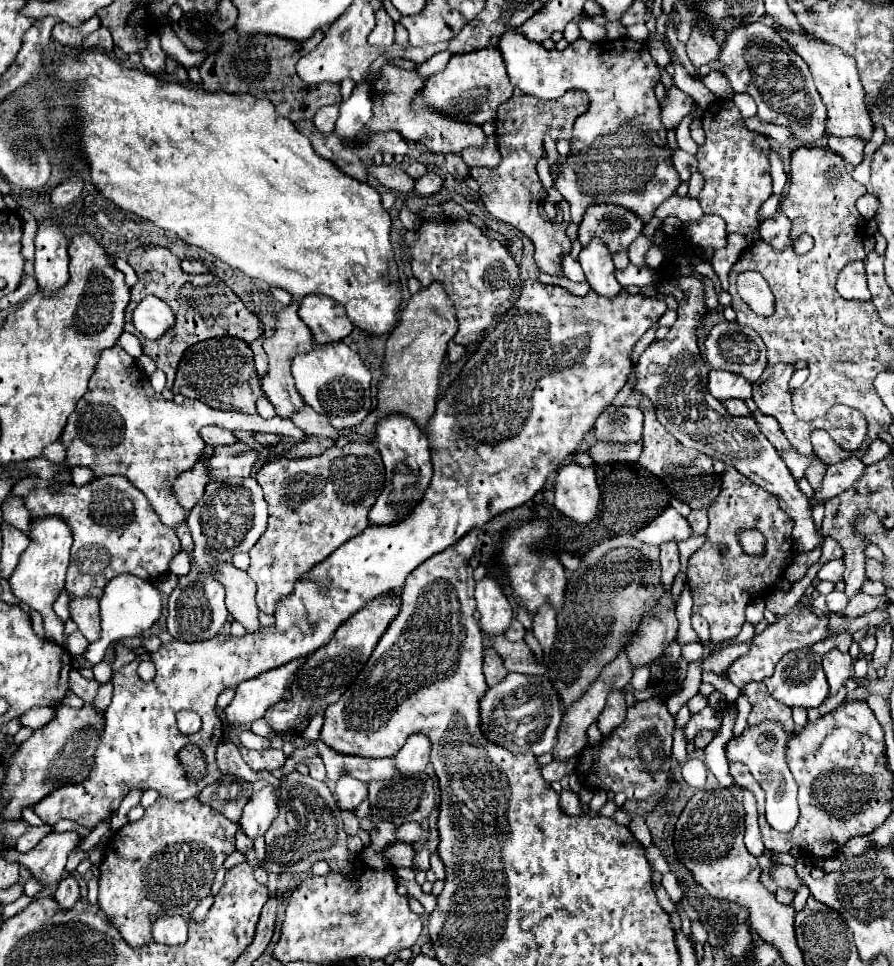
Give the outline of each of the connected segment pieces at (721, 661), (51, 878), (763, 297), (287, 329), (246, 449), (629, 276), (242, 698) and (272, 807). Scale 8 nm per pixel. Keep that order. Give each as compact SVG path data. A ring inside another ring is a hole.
M751 642L725 646L721 652L713 654L713 656L703 658L703 660L701 660L701 668L703 668L705 672L707 672L707 670L711 670L711 672L717 672L717 674L723 674L723 672L729 668L729 664L731 664L733 660L737 660L739 656L747 654L747 652L749 652L749 648L751 648Z
M63 832L63 834L47 834L33 850L27 854L13 850L1 852L3 858L17 858L19 864L29 868L33 878L43 888L53 888L63 878L65 862L69 852L77 846L79 834L77 832Z
M743 272L737 278L737 292L757 314L773 314L773 294L759 272Z
M293 302L279 314L277 330L263 344L263 348L269 356L269 368L267 368L267 374L261 378L261 388L263 388L265 396L269 398L269 402L275 406L277 416L281 416L281 418L291 418L291 414L297 412L297 408L305 406L305 402L301 400L301 394L297 392L297 388L293 384L291 362L293 362L293 356L297 356L299 352L303 354L303 352L313 350L313 336L311 336L311 330L297 316L297 308L299 308L297 302Z
M241 440L235 444L217 446L213 452L213 458L207 462L209 476L211 480L247 478L257 460L259 460L259 452Z
M629 264L623 272L615 272L617 274L617 280L621 286L629 286L629 284L635 284L635 286L647 286L647 284L653 284L653 270L649 272L649 268L639 268L639 266L633 266Z
M299 660L283 664L281 668L269 670L253 680L245 680L237 686L233 702L223 710L229 726L251 726L253 720L263 718L265 710L281 700L287 690L289 676L299 668Z
M268 785L250 798L249 804L243 808L239 826L245 836L255 840L257 836L263 836L267 832L275 816L277 816L277 802L273 786Z

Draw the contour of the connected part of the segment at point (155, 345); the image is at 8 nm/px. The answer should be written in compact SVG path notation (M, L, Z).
M149 246L149 248L137 248L137 252L131 252L127 256L129 266L133 266L137 274L137 284L133 286L131 302L125 310L125 332L131 332L139 336L137 328L131 322L131 314L141 302L141 298L155 294L157 298L163 298L175 314L175 326L165 332L159 340L145 340L141 338L143 344L143 354L151 356L157 364L159 370L165 372L167 376L167 388L173 386L177 364L183 356L183 352L201 340L207 338L219 338L219 336L237 336L245 342L253 342L263 334L263 324L261 320L247 310L247 306L239 300L239 296L217 276L213 274L187 274L181 270L181 260L173 256L167 248L161 246Z

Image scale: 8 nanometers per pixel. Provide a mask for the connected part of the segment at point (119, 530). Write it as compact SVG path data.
M101 476L83 486L67 484L55 490L35 488L23 496L23 504L31 518L59 516L73 532L71 564L65 582L69 598L101 598L105 584L125 572L155 580L169 570L171 556L181 548L175 530L159 520L147 496L133 488L125 476Z

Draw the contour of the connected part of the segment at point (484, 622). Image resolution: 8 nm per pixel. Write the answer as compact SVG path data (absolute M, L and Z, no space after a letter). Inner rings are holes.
M483 578L475 586L475 600L477 610L481 612L481 630L487 638L497 638L499 634L505 634L505 630L511 624L513 610L501 590L501 586L493 578Z

